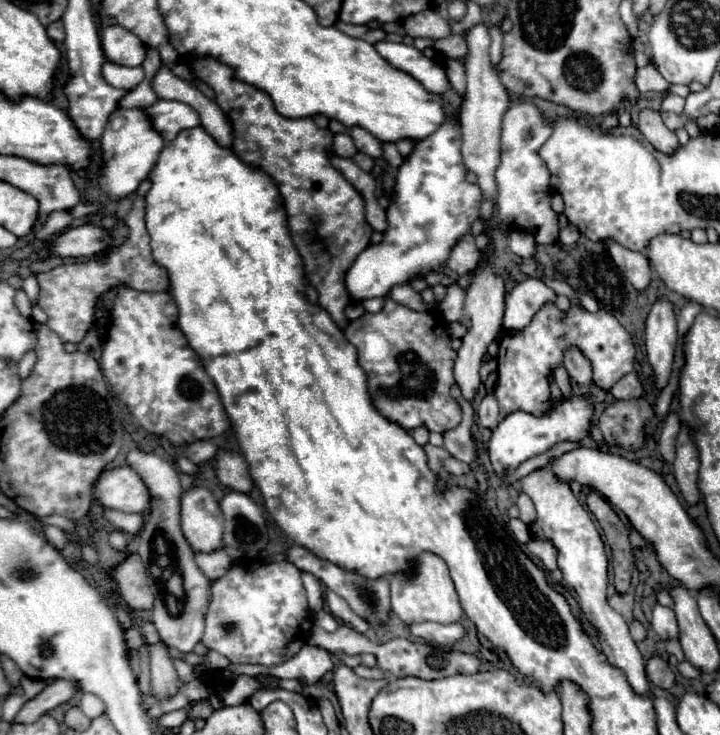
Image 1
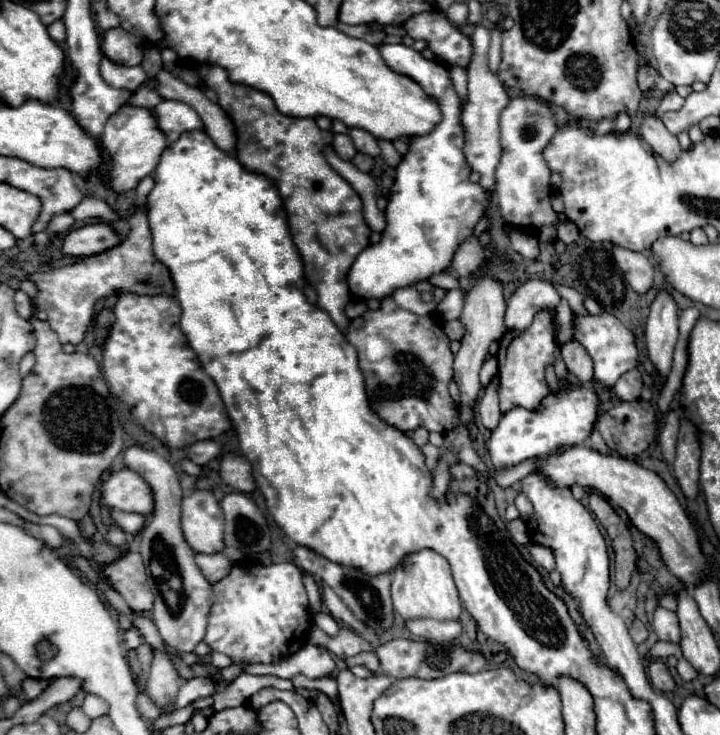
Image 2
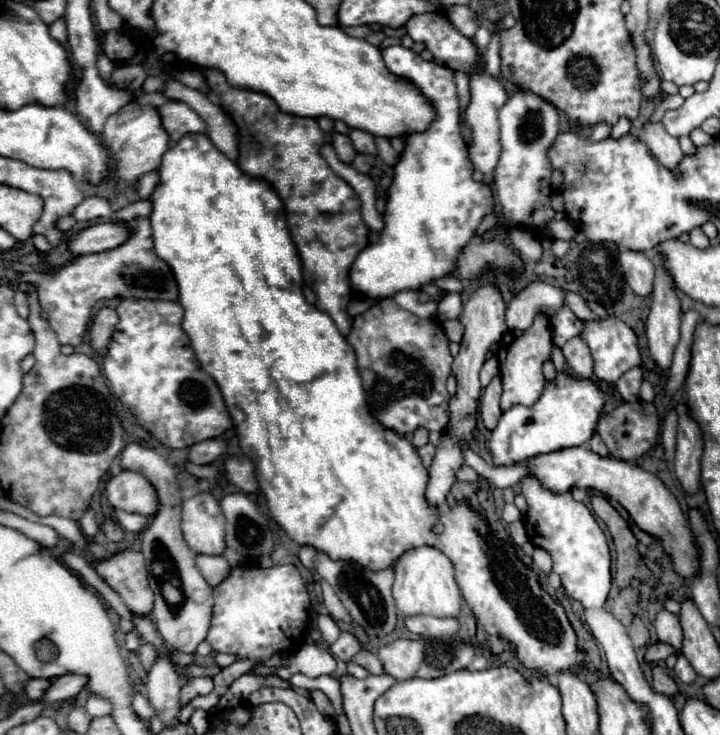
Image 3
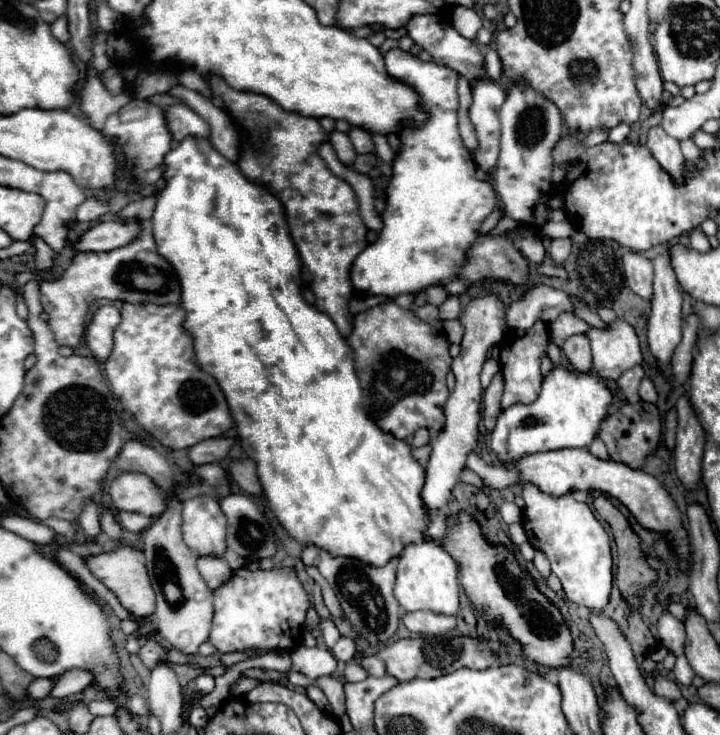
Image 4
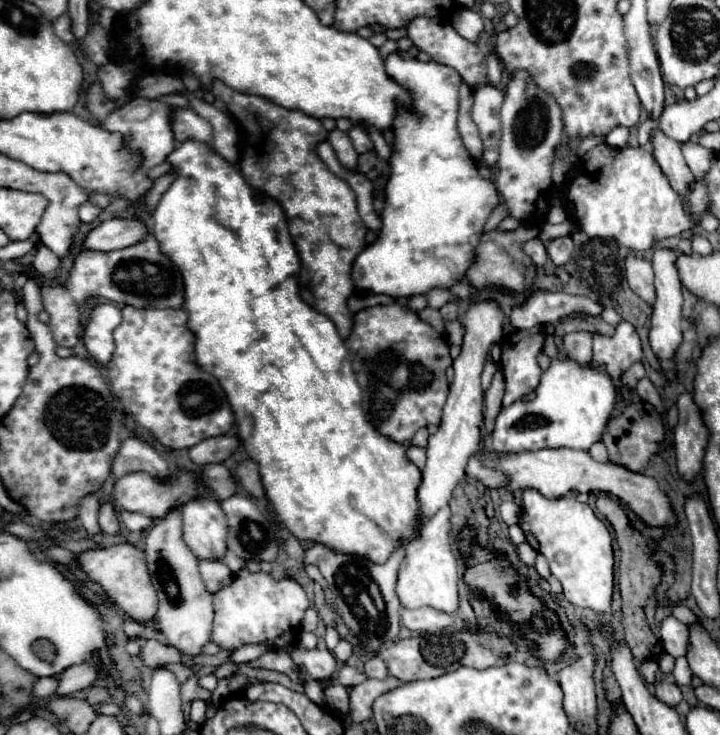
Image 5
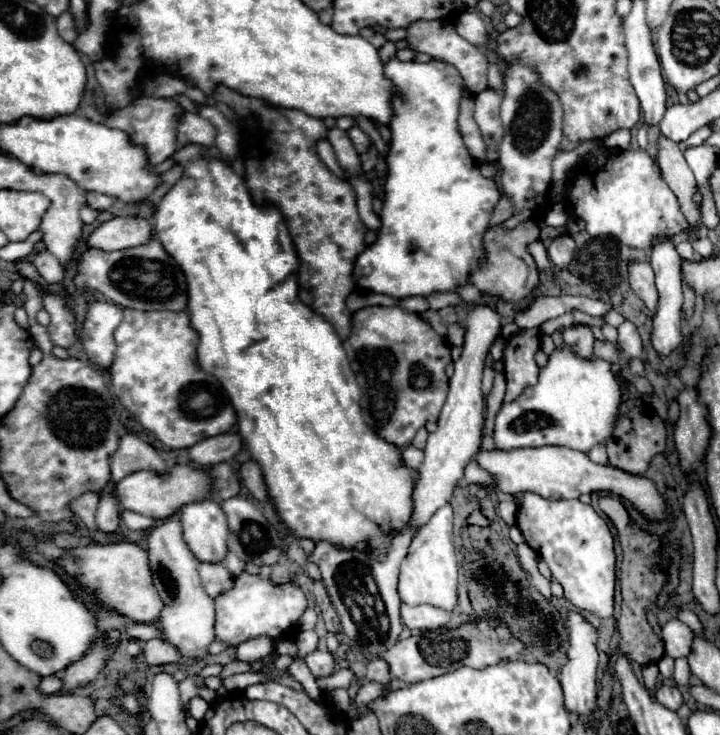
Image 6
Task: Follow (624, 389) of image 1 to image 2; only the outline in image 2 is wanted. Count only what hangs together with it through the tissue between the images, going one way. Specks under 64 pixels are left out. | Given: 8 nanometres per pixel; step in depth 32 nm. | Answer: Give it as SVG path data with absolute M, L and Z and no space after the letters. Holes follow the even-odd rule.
M634 368L632 372L626 372L612 388L612 392L620 398L620 400L638 400L640 392L642 392L642 378L640 372Z

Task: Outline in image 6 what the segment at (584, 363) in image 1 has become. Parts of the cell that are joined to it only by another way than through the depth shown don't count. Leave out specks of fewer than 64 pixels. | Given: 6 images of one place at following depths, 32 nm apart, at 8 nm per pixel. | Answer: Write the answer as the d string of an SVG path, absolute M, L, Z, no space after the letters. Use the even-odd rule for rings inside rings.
M574 326L570 330L562 332L564 336L564 344L580 358L592 358L592 344L594 344L594 336L590 332L590 328L586 326Z

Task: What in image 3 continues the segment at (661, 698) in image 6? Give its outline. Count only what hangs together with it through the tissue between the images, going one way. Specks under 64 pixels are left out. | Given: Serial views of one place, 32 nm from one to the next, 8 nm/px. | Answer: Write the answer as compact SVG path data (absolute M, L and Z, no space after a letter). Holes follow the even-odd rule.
M654 664L652 670L650 670L650 674L652 674L652 688L656 692L666 694L666 696L672 696L672 694L678 692L676 682L668 676L668 672L666 672L666 668L662 664Z

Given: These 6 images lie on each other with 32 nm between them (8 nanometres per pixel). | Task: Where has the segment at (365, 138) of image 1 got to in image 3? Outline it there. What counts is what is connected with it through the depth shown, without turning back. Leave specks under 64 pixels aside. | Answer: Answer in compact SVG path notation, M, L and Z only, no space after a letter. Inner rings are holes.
M350 130L348 136L352 138L354 142L354 148L362 154L372 154L376 156L378 154L378 148L376 148L376 142L374 142L374 136L370 132L364 132L364 130Z

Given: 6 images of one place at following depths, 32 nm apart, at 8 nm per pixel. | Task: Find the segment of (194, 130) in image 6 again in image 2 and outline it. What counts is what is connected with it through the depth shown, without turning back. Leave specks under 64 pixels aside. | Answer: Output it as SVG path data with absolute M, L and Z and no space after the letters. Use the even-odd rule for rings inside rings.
M164 100L158 106L152 108L158 128L166 134L168 142L178 140L178 136L186 130L196 130L196 128L204 128L200 116L196 114L196 110L192 110L188 104L184 102L176 102L176 100Z

